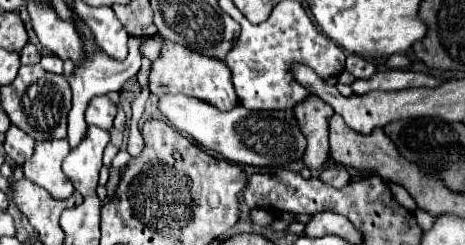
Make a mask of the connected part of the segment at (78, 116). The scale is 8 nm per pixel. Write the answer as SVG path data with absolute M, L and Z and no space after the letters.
M79 23L79 33L81 37L85 39L85 51L89 51L89 63L85 67L75 67L73 71L73 77L69 79L69 85L71 85L71 91L73 91L73 107L69 111L69 133L67 133L67 141L71 147L77 147L81 143L81 139L85 137L87 133L87 123L85 123L85 109L91 101L91 97L95 95L105 95L105 93L111 93L111 91L121 91L123 83L131 77L137 75L139 67L141 67L141 43L143 39L137 39L137 37L131 37L131 43L129 43L129 55L125 61L117 61L117 59L111 59L107 57L101 49L95 47L95 43L91 41L91 35L89 35L89 29Z

